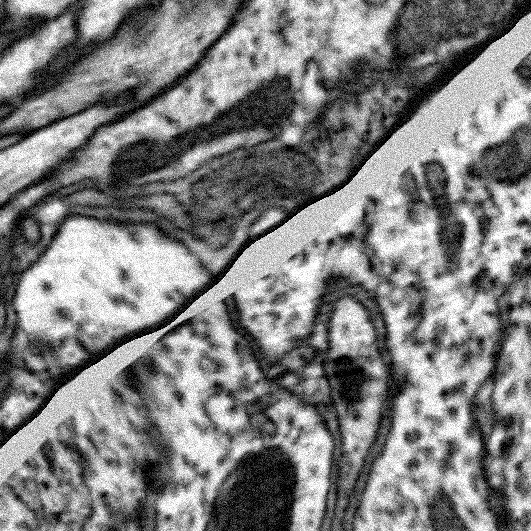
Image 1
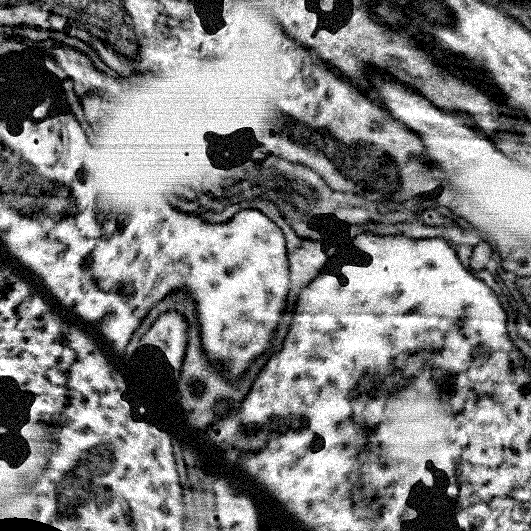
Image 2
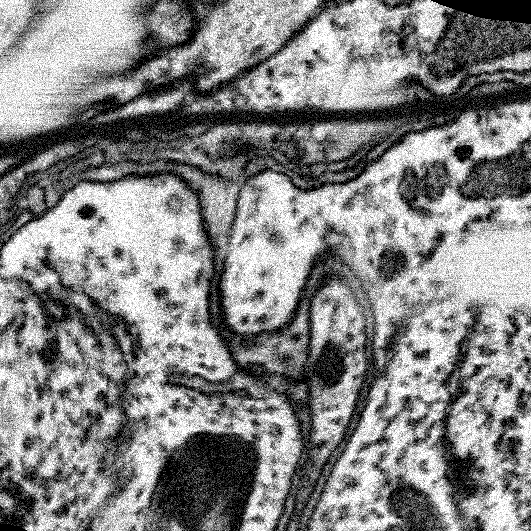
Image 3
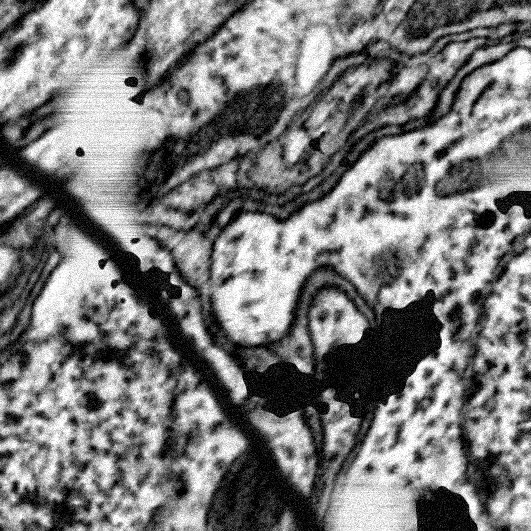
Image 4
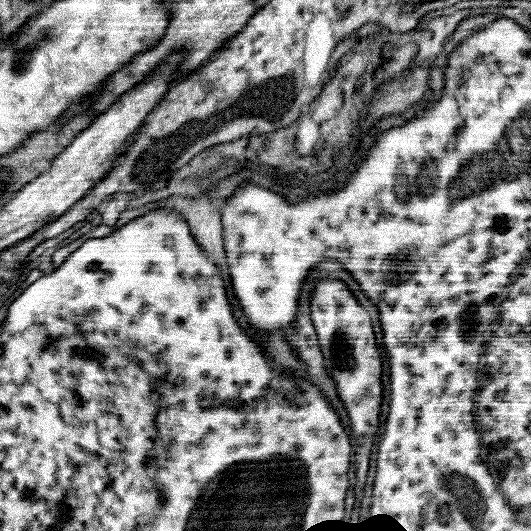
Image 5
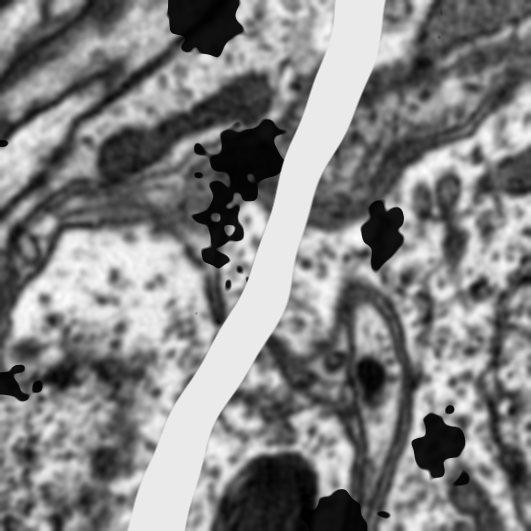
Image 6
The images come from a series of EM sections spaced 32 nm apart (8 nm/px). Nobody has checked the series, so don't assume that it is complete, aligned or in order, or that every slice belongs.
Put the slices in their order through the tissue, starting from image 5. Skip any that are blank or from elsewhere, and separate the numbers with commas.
5, 4, 3, 2, 6, 1

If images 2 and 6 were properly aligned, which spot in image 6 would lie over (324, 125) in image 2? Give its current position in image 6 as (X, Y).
(172, 110)

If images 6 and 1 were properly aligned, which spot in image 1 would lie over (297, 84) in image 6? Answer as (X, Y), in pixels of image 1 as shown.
(323, 84)

